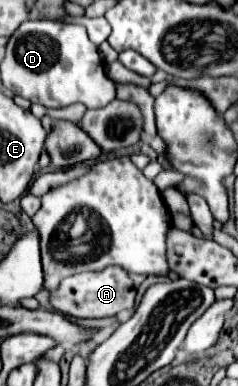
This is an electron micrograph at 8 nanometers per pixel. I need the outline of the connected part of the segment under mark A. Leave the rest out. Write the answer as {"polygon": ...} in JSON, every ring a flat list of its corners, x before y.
{"polygon":[[111,266,103,272,81,272,71,278,65,278,61,286,51,294,51,304,55,310,63,312,69,318,105,318,117,316,125,308,135,306,137,288,123,268]]}

